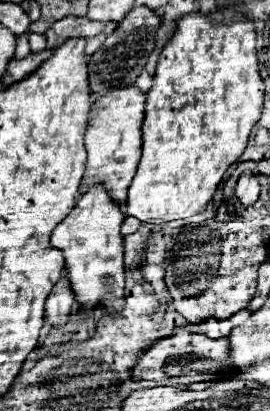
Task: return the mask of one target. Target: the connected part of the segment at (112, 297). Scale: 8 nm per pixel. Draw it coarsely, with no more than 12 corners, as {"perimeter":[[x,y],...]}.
{"perimeter":[[99,183],[55,227],[81,309],[123,307],[125,215]]}

